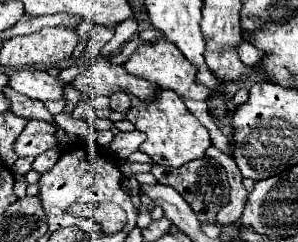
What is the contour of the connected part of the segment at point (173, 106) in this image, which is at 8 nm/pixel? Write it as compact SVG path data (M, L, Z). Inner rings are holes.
M160 89L154 99L138 99L130 93L128 97L132 105L126 111L126 119L132 121L138 131L146 133L148 139L142 143L140 151L148 153L154 159L154 163L180 167L192 159L202 157L204 151L212 145L208 129L186 109L184 101L172 89Z

